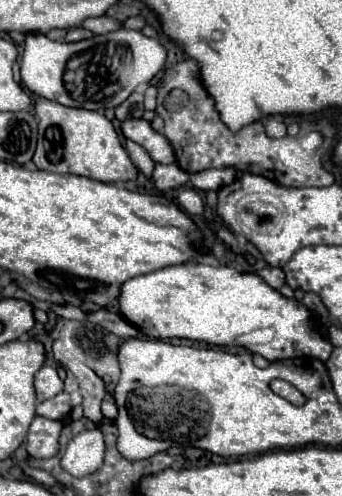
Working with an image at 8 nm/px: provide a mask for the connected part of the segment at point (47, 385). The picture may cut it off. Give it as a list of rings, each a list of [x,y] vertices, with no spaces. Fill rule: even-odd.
[[[45,365],[37,375],[35,375],[35,389],[37,389],[37,399],[47,401],[55,397],[57,393],[63,391],[63,381],[59,379],[57,371],[49,365]]]

